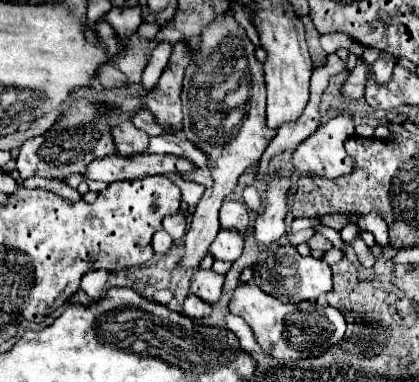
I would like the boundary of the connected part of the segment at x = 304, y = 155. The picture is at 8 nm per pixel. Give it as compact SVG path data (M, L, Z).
M336 116L328 120L324 126L320 126L310 138L306 138L292 156L294 170L300 176L322 176L322 178L338 178L348 174L354 168L354 160L346 154L344 142L354 134L354 126L350 116Z

